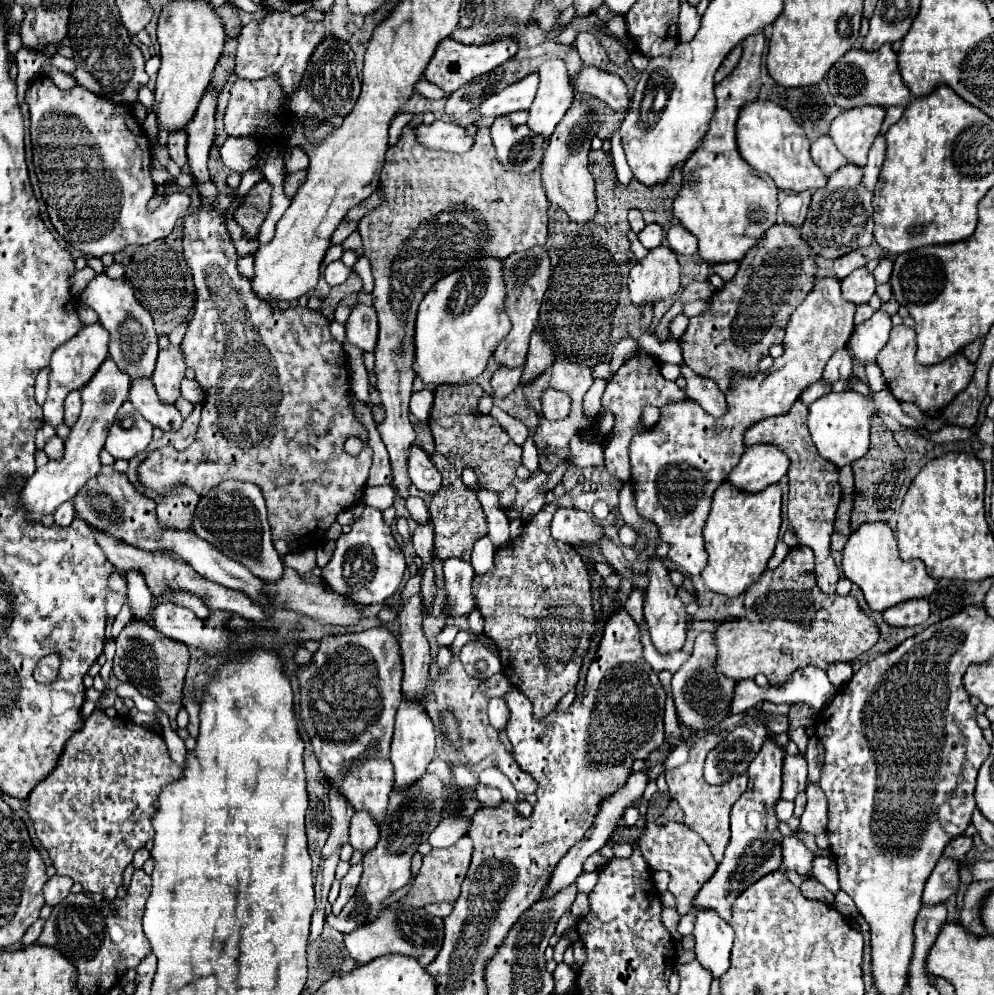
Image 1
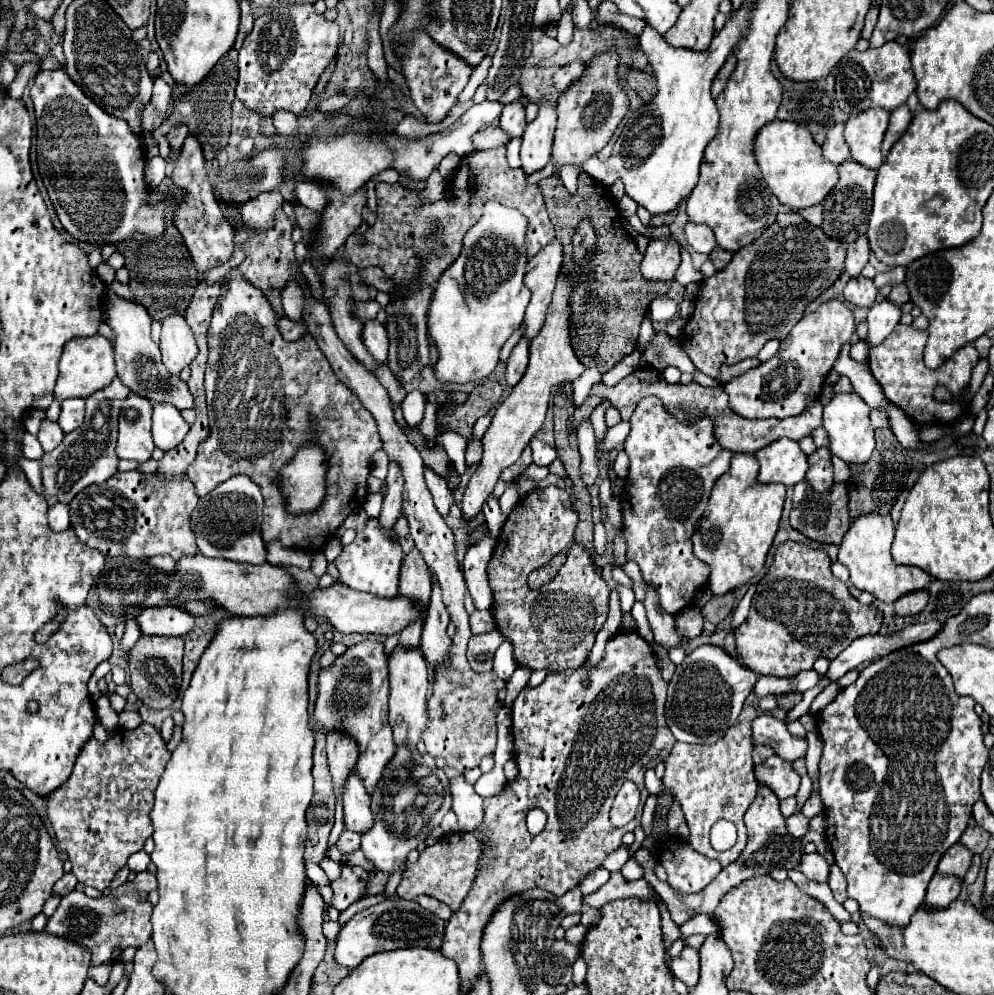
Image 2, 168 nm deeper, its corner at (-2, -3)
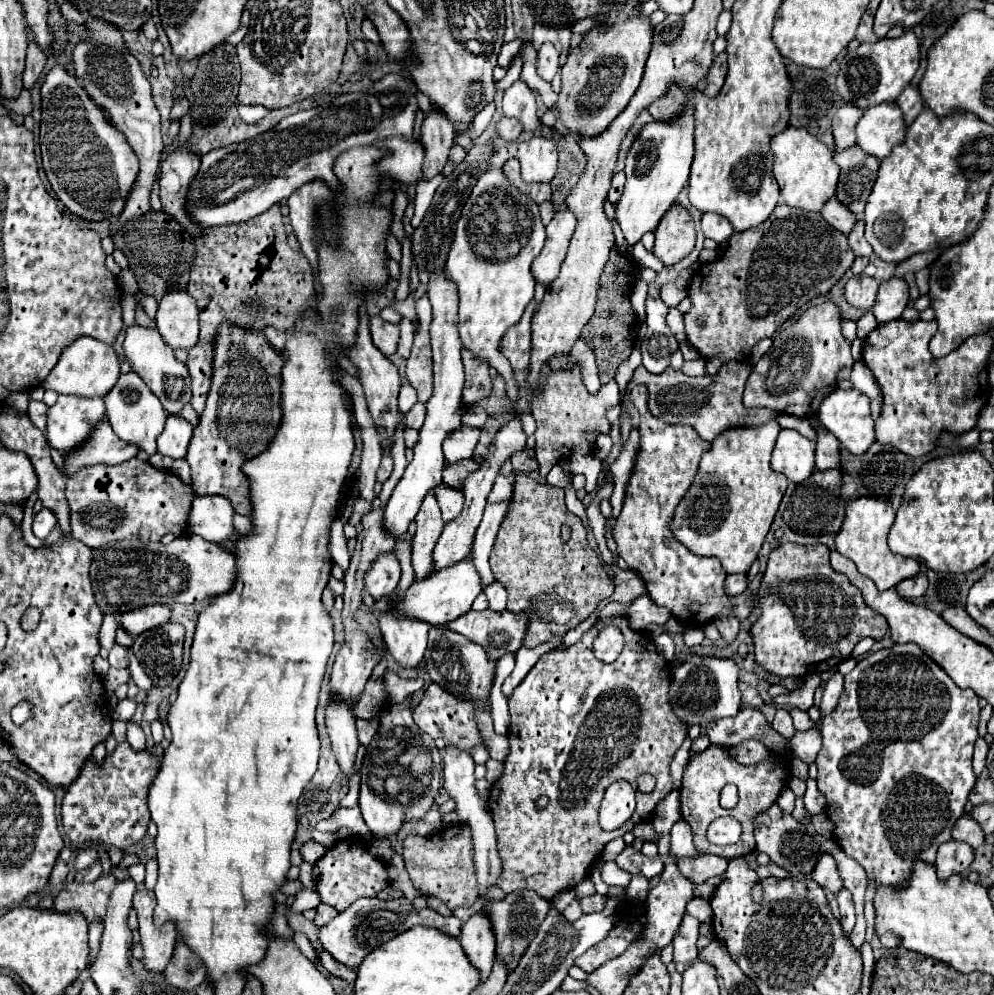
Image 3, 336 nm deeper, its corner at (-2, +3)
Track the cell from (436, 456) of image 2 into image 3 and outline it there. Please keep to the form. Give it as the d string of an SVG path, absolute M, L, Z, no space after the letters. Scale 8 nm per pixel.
M463 459L463 461L457 461L457 463L445 463L443 481L451 483L451 487L455 487L455 489L461 489L465 477L469 473L473 473L477 467L479 465L473 459Z

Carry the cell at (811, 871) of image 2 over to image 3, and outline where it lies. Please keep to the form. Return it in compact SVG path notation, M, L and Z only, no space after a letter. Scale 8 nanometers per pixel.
M821 855L813 873L811 873L811 879L817 881L823 889L831 891L831 893L837 893L841 887L843 887L843 881L837 873L837 865L835 865L835 859L831 855Z

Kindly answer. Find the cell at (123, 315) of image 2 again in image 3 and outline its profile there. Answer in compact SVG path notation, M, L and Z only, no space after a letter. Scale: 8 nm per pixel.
M137 323L127 327L123 351L125 351L125 361L131 365L131 371L135 371L147 383L147 387L159 397L165 411L179 413L181 407L191 399L189 373L187 373L187 367L175 359L175 353L161 341L161 335L157 333L157 329L141 327Z

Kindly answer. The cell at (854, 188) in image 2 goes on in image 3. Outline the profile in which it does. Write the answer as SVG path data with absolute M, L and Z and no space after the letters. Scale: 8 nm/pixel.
M849 147L835 151L835 163L841 167L835 197L861 219L865 201L877 179L879 159L863 153L859 147Z

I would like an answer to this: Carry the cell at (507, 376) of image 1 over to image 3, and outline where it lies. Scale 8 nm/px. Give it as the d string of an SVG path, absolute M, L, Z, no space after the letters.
M531 301L521 317L521 321L511 327L501 339L501 353L509 359L513 371L529 369L529 349L531 349L531 317L537 311L539 303Z

